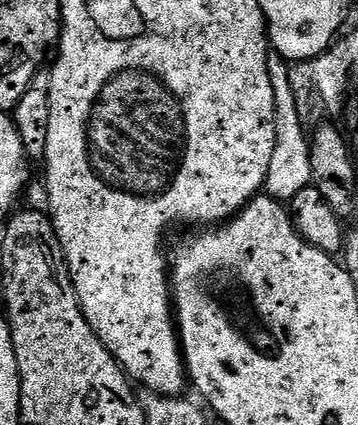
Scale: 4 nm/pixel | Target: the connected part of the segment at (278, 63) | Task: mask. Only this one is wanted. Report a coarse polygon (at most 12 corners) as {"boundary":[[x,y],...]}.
{"boundary":[[270,53],[275,152],[264,193],[288,204],[311,184],[310,135],[290,63]]}

